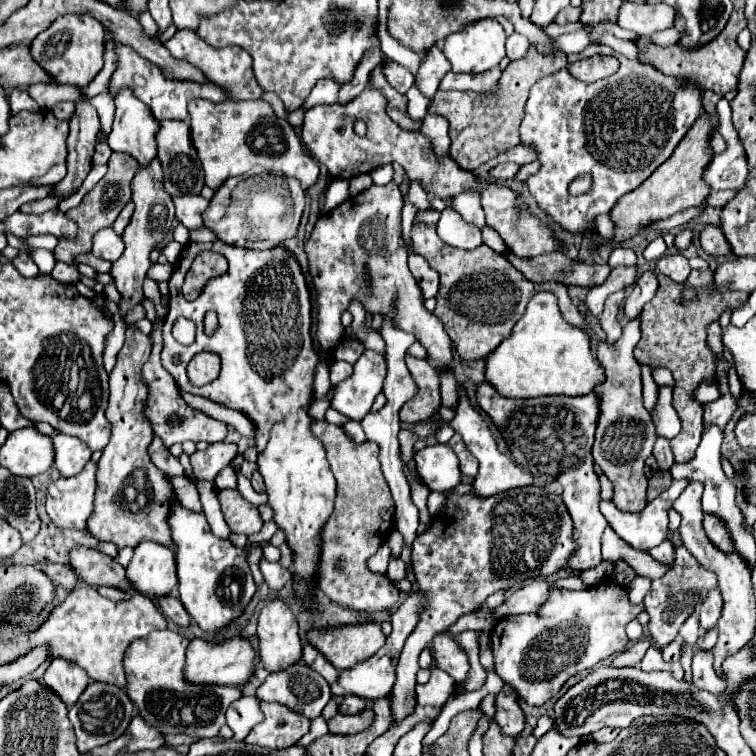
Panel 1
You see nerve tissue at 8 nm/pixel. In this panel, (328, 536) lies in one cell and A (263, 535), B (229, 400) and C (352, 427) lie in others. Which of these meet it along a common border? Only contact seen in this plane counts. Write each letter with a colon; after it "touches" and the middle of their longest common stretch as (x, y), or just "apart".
A: apart
B: touches (334, 500)
C: touches (350, 438)

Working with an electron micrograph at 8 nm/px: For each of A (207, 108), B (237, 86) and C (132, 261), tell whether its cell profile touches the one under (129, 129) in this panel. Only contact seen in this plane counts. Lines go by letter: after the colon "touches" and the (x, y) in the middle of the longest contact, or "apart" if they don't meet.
A: apart
B: apart
C: touches (148, 164)

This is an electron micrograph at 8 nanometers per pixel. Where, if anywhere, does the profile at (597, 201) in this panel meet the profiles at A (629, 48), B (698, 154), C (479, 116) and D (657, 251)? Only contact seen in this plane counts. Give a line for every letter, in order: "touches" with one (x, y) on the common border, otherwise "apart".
A: touches (627, 57)
B: touches (658, 166)
C: touches (527, 99)
D: apart

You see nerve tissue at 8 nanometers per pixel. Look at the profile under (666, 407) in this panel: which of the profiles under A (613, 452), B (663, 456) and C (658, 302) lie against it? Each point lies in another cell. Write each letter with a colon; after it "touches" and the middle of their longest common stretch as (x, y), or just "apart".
A: touches (653, 424)
B: touches (663, 436)
C: touches (677, 415)

